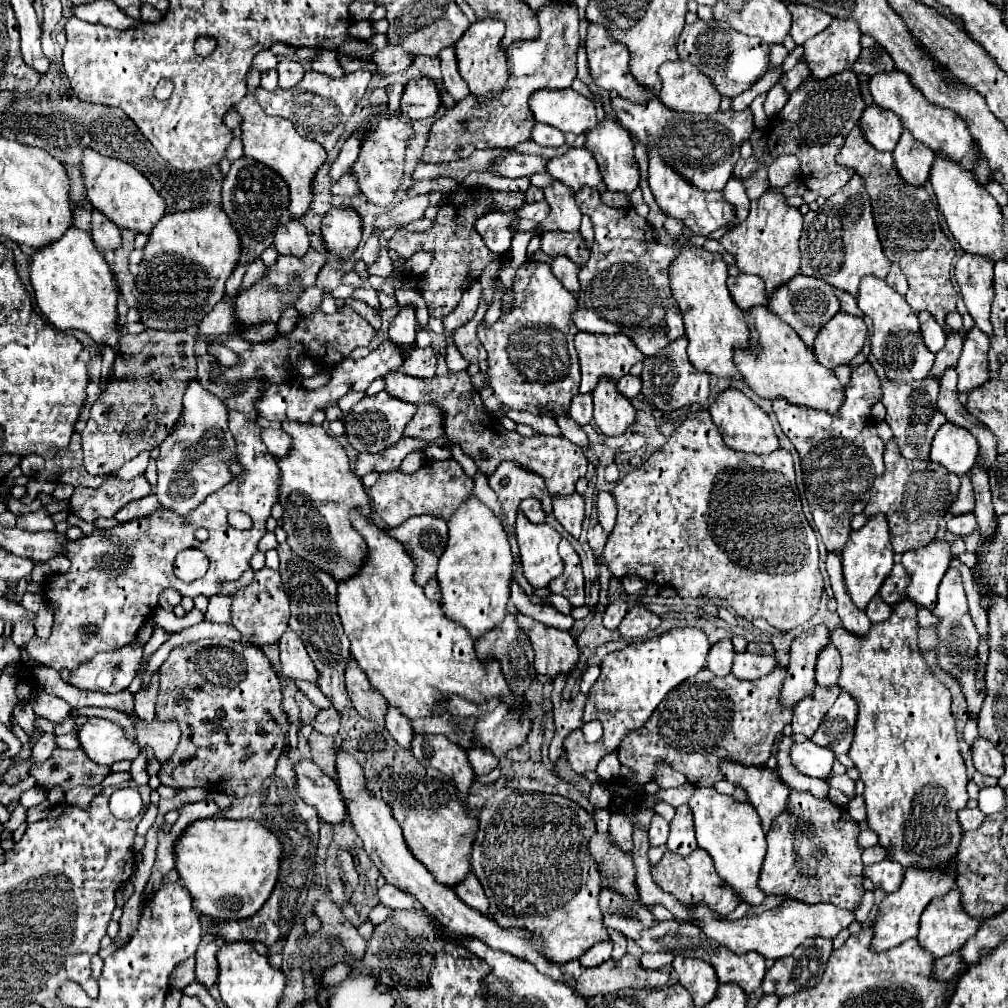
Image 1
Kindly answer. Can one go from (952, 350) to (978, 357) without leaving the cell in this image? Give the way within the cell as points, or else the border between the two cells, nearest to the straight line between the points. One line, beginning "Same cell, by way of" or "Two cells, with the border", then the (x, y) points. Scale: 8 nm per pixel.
Two cells, with the border (956, 367), (956, 364), (958, 363), (960, 356), (962, 355), (963, 343), (966, 341), (966, 336), (968, 335), (969, 330)

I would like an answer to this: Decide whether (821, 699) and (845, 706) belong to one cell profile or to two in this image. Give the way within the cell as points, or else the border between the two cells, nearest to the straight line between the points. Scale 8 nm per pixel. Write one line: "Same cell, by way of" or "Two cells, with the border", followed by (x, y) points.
Two cells, with the border (810, 739), (816, 733), (818, 726), (821, 725), (828, 710), (834, 705), (834, 702), (843, 691)

